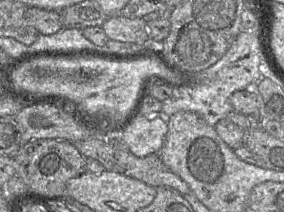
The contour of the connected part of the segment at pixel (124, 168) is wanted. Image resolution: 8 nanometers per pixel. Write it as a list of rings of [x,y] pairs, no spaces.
[[[119,136],[109,138],[113,140],[116,172],[155,188],[165,186],[177,190],[182,195],[191,193],[188,184],[164,165],[159,154],[137,157],[120,141]]]

